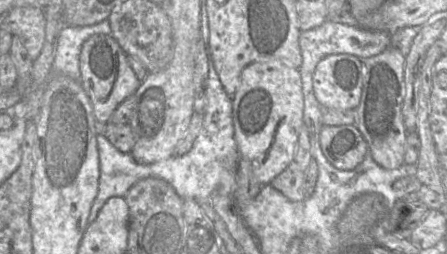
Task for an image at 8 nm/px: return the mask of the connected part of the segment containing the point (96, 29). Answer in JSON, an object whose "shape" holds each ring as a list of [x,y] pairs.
{"shape":[[[108,20],[90,26],[65,25],[59,32],[51,68],[51,75],[79,77],[81,47],[93,35],[110,33]]]}

